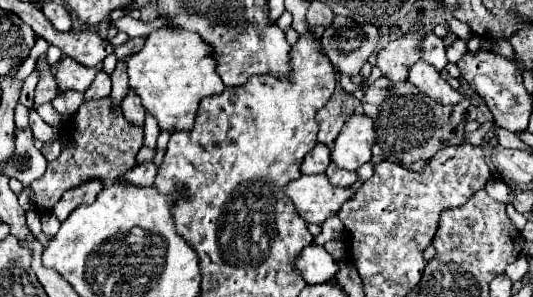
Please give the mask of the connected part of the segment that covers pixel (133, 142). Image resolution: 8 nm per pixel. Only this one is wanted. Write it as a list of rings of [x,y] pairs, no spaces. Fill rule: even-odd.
[[[110,98],[84,102],[74,114],[70,132],[72,132],[72,144],[62,148],[62,154],[56,160],[48,162],[44,176],[32,182],[38,210],[50,212],[66,190],[90,178],[116,180],[118,176],[122,176],[126,170],[130,170],[136,164],[134,158],[144,144],[144,130],[128,124],[120,110],[112,112]]]

